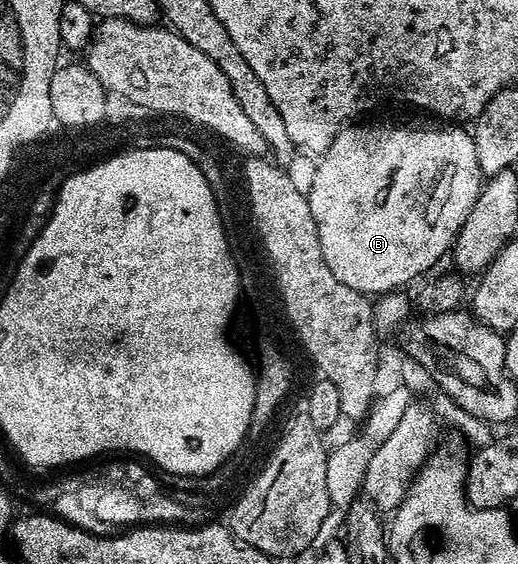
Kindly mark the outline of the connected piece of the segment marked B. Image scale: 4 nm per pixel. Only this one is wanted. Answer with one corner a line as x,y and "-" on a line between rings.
359,122
357,125
347,125
340,128
334,135
334,140
327,145
317,160
318,168
314,171
314,180
308,187
308,198
310,200
310,209
312,217
318,230
318,241
322,250
322,257
328,269
348,289
371,293
370,291
390,291
393,289
402,289
405,283
413,281
417,275
425,276
430,266
441,257
442,254
449,252
454,246
454,238
458,236
459,229
464,225
476,197
482,191
484,176
478,158
476,157
476,145
474,136
469,130
466,131
462,125
438,125
442,127
410,127
406,128
404,124
398,123
395,127
373,127
370,123

